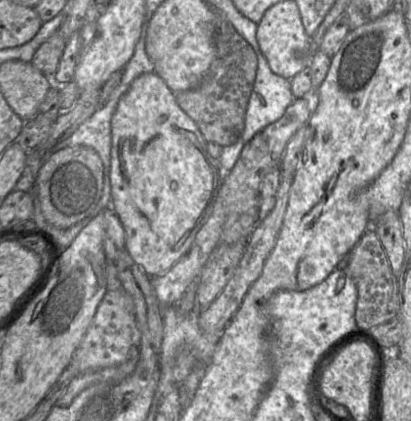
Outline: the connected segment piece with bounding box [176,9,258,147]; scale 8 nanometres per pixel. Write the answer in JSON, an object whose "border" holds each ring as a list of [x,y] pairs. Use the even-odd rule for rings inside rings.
{"border":[[[218,9],[215,12],[215,58],[201,83],[194,89],[176,93],[180,108],[196,123],[206,142],[221,147],[236,143],[245,128],[245,113],[256,78],[258,59],[252,46],[237,32],[231,22]]]}

